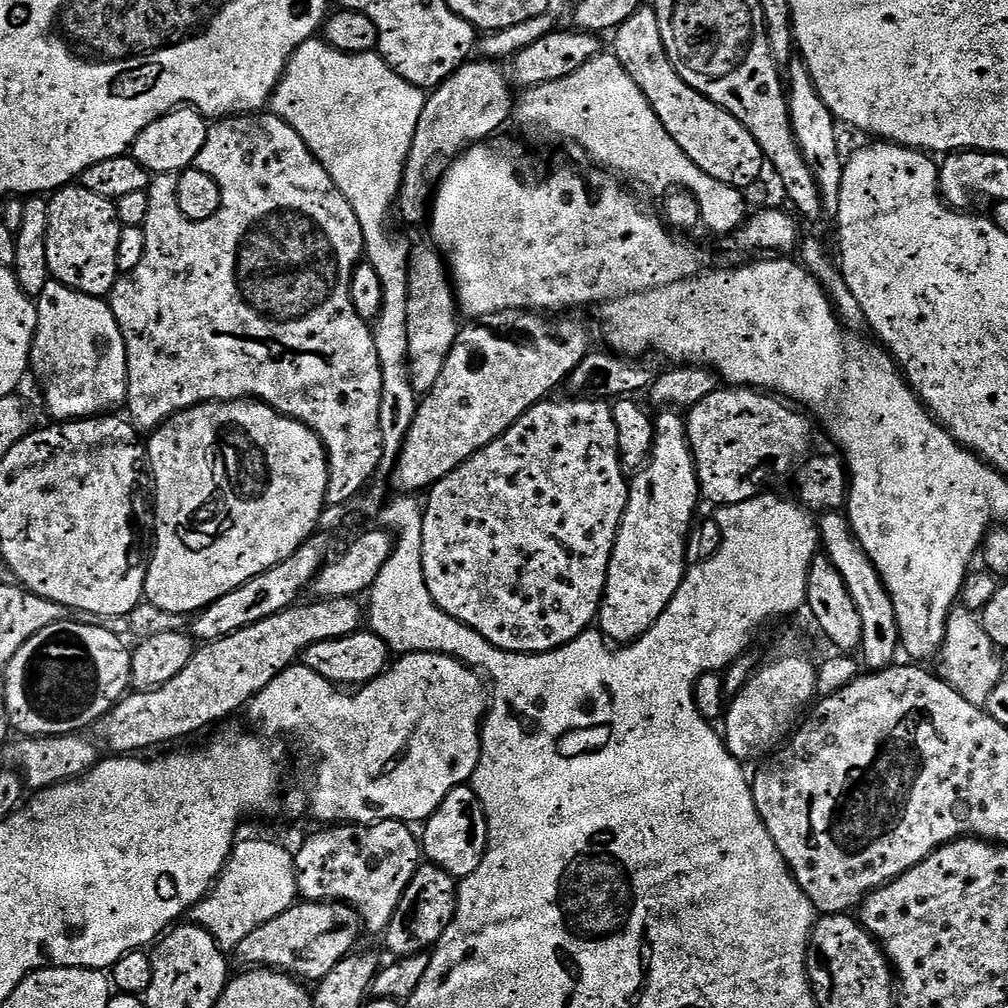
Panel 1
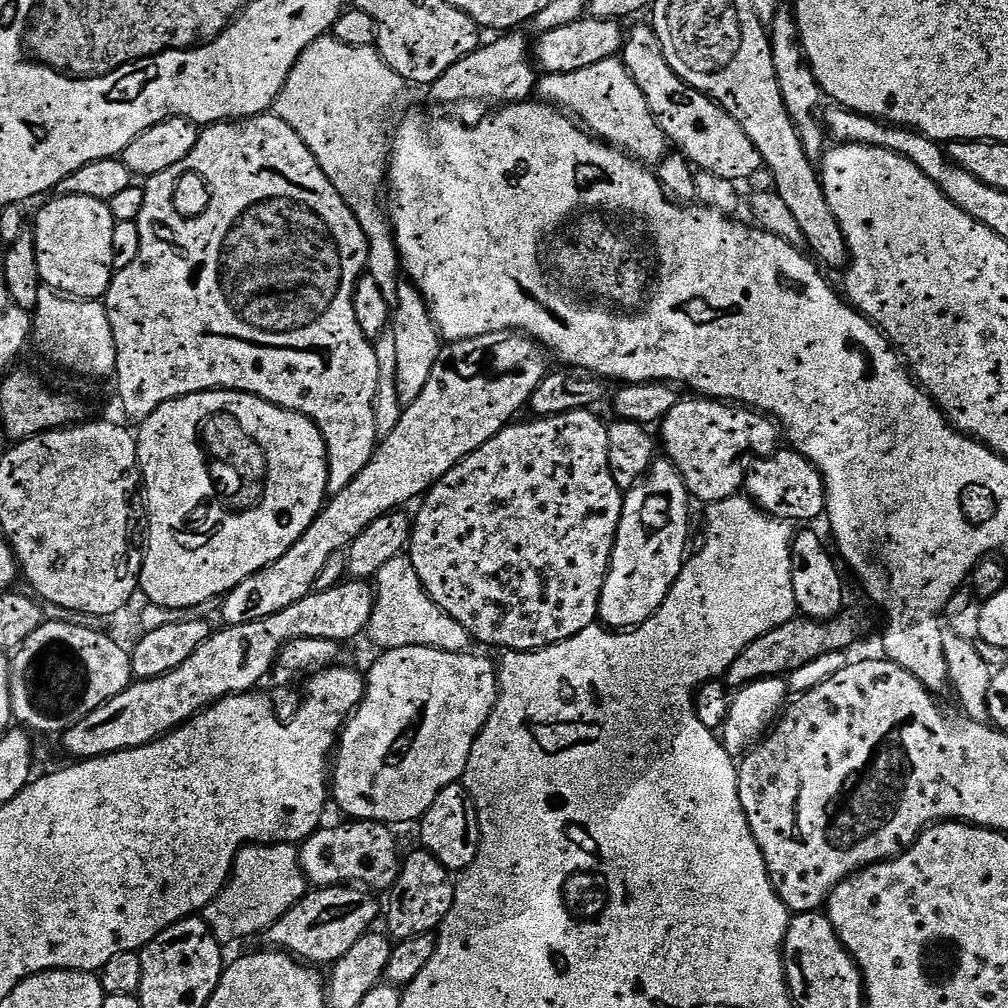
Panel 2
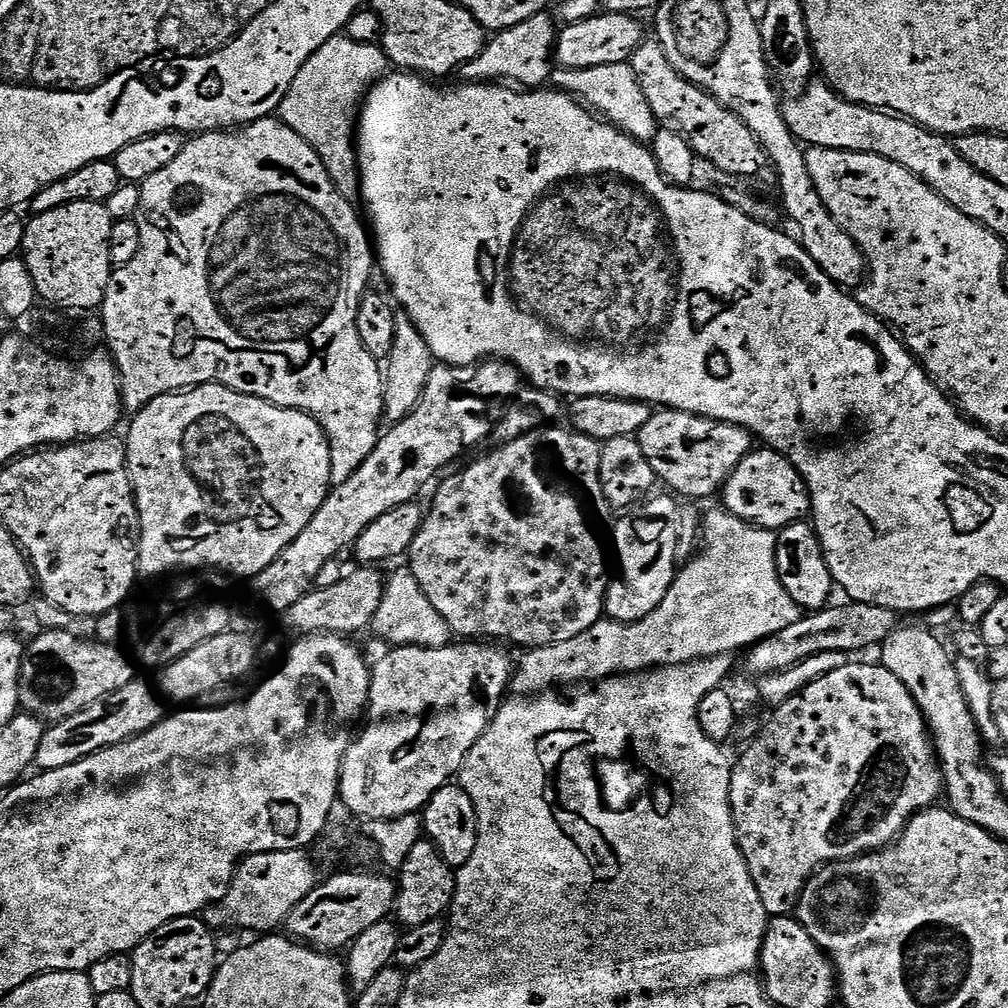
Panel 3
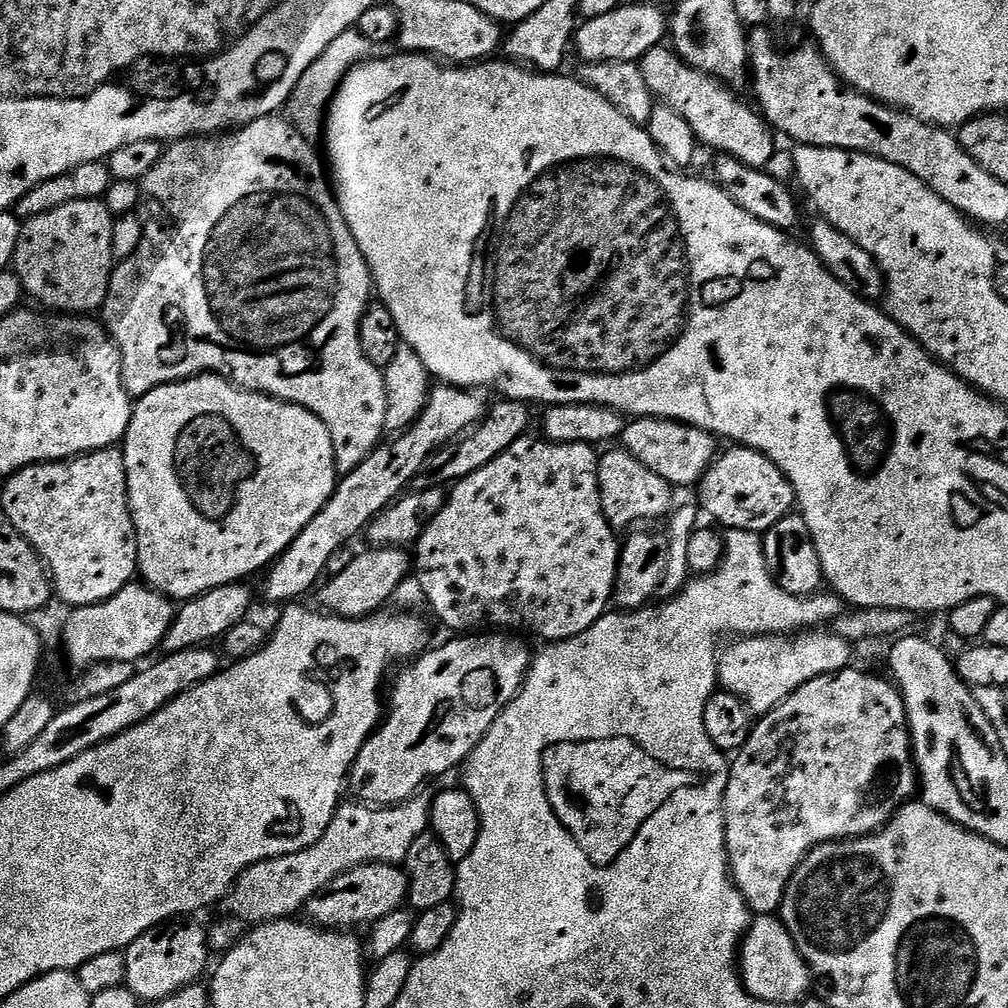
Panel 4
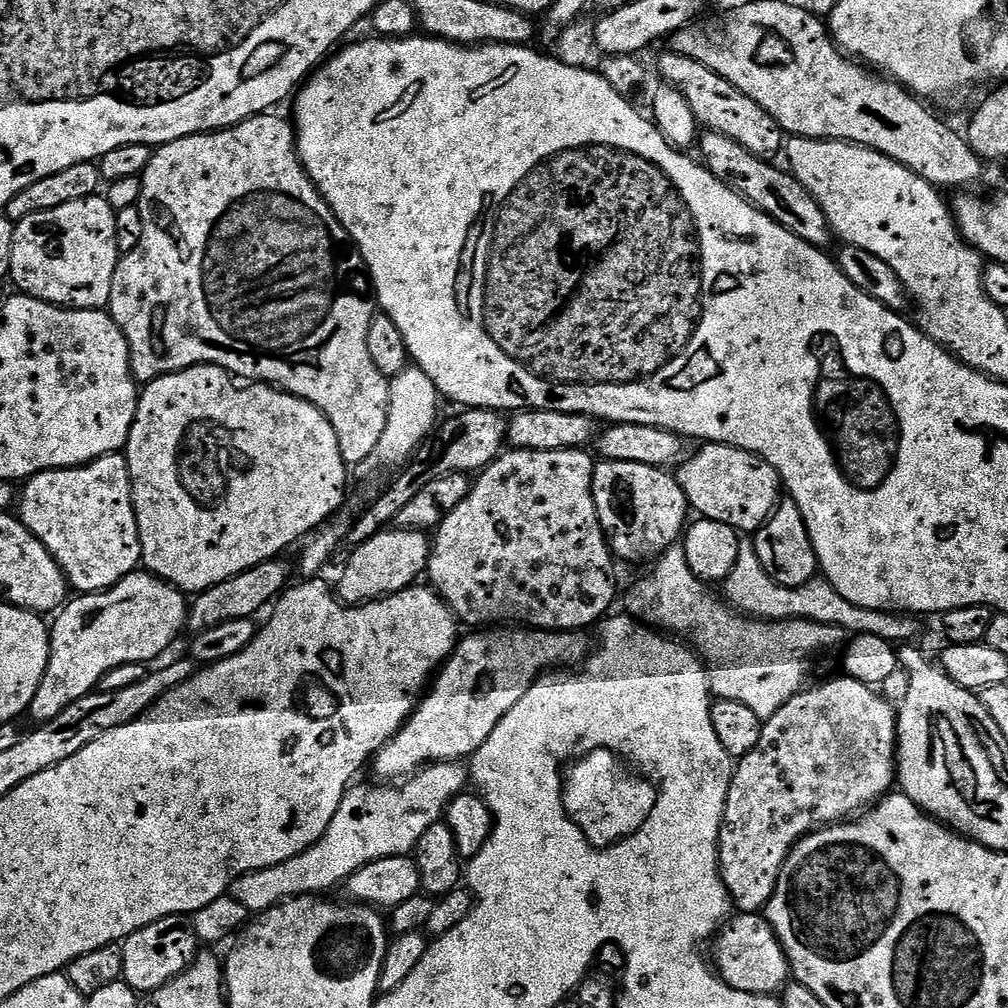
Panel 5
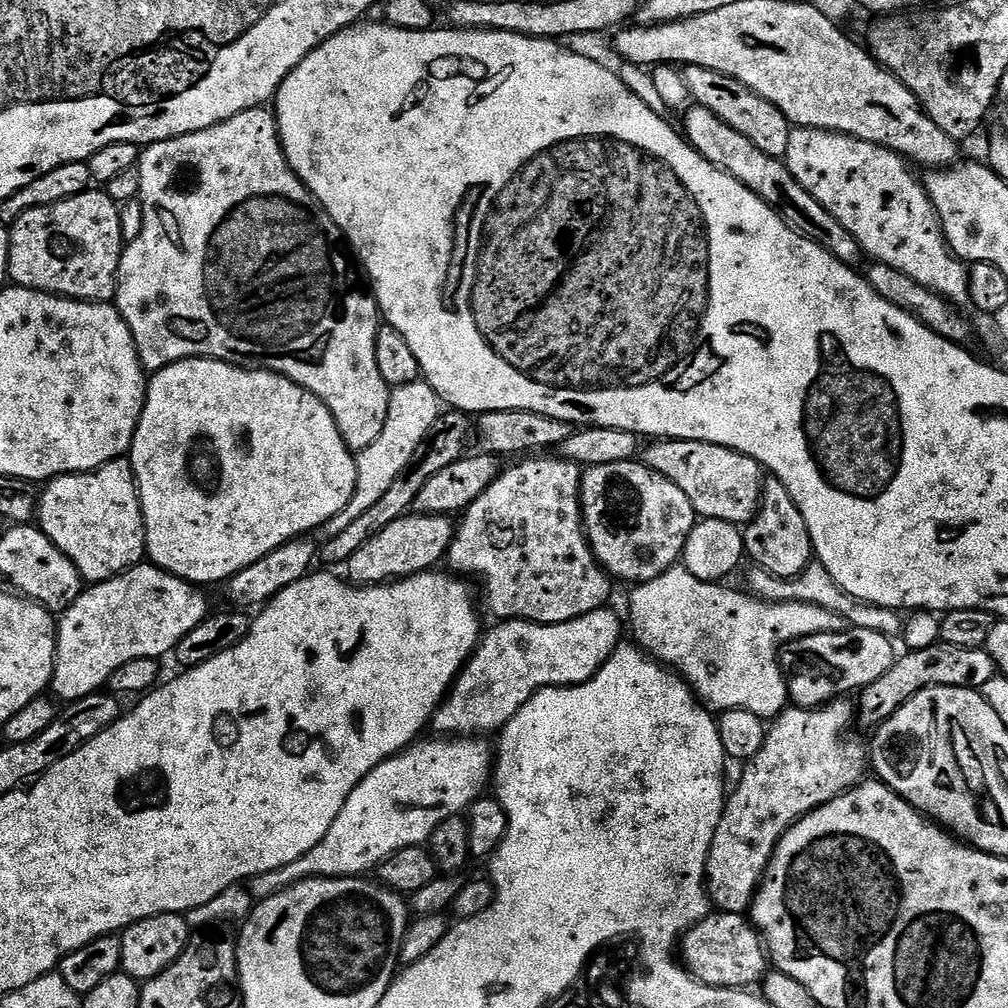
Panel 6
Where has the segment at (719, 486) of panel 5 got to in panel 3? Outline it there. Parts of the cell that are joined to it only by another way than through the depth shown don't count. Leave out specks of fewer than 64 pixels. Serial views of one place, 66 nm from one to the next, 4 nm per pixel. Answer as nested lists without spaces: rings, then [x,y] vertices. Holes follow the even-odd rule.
[[[767,446],[757,447],[749,452],[746,458],[742,458],[742,462],[738,462],[738,466],[730,474],[728,481],[724,483],[723,496],[722,507],[730,514],[742,518],[747,524],[753,524],[755,528],[779,530],[785,528],[787,524],[801,523],[812,510],[810,490],[800,471],[781,452],[776,452]]]

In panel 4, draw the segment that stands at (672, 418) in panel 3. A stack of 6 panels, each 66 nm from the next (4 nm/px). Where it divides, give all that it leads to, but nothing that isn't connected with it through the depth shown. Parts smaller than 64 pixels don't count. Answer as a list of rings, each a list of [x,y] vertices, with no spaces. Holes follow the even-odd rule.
[[[656,416],[629,419],[622,435],[622,448],[673,486],[699,485],[718,455],[716,444],[717,437],[711,432],[695,428],[693,424],[680,424],[676,420],[659,420]]]

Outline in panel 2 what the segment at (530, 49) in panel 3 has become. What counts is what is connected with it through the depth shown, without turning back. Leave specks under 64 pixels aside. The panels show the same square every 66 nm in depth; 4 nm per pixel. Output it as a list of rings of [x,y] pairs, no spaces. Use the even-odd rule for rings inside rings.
[[[512,30],[500,34],[493,44],[485,43],[475,48],[466,58],[454,62],[442,78],[430,85],[432,96],[440,104],[460,104],[463,100],[481,100],[491,106],[519,104],[527,101],[528,96],[537,91],[538,68],[530,59],[530,40],[523,36],[523,31]]]

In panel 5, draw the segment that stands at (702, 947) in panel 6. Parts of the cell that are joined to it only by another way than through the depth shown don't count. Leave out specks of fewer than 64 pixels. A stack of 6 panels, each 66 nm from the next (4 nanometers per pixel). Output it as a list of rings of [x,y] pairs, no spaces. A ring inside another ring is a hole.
[[[758,912],[733,915],[716,933],[715,944],[714,967],[734,990],[742,990],[755,996],[772,996],[789,983],[788,955],[785,954],[767,915]]]

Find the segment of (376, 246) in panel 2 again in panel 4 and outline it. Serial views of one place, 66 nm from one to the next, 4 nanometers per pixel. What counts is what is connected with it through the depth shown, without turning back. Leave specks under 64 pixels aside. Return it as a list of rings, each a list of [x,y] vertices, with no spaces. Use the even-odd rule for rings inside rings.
[[[349,30],[338,34],[338,38],[334,38],[334,42],[330,42],[330,46],[322,50],[322,54],[318,54],[310,70],[302,74],[298,86],[294,86],[288,99],[286,116],[307,140],[315,141],[321,135],[328,106],[336,96],[346,74],[355,64],[363,64],[373,52],[374,45],[370,42],[370,38],[366,38],[359,30]]]

